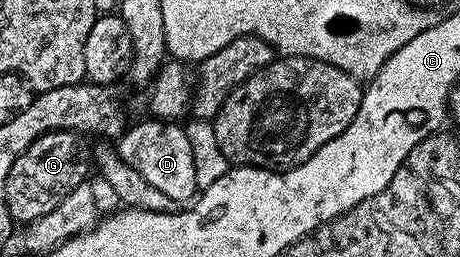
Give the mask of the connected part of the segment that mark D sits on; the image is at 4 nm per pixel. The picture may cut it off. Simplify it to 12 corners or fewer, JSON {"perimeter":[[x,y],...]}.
{"perimeter":[[147,117],[120,157],[176,205],[198,183],[186,126]]}

